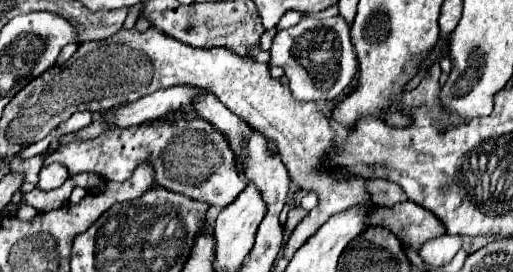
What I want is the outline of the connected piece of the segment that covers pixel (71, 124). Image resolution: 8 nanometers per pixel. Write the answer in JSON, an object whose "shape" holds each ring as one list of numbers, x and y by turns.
{"shape":[[76,112,76,114,72,114,66,122,62,122,62,124,58,126,56,136,52,138,50,150,56,150,56,138,58,138,58,136,62,136,62,134,66,134,66,132,74,132,74,130,78,130,78,128,84,128,86,124,90,124,90,120,92,120,92,114,90,114,90,112]]}

